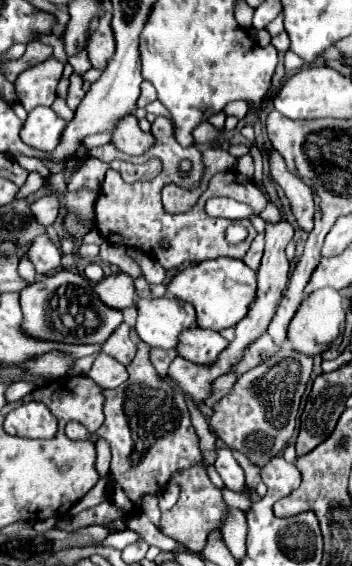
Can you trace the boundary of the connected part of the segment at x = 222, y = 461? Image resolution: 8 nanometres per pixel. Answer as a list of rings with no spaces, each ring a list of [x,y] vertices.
[[[220,446],[220,448],[218,448],[218,458],[216,458],[216,462],[214,462],[214,468],[216,468],[216,472],[218,472],[220,478],[222,478],[222,482],[224,482],[228,488],[232,488],[234,492],[244,494],[244,490],[246,490],[244,470],[242,470],[240,464],[234,460],[230,448],[226,448],[226,446]]]

